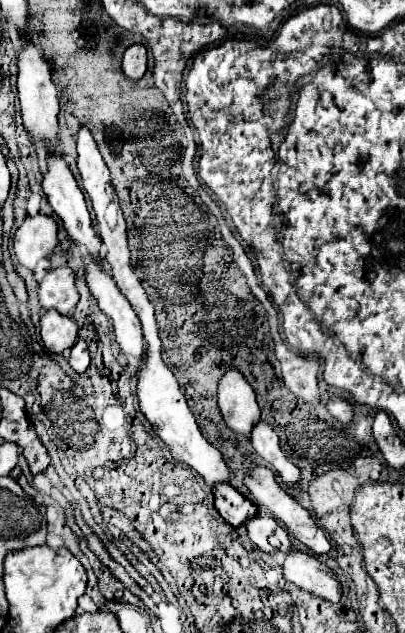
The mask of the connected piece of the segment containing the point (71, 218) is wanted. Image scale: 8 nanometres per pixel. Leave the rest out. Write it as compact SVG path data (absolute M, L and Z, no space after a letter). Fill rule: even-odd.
M47 155L47 171L43 173L43 193L47 195L47 201L49 205L53 207L53 211L61 217L69 237L77 243L77 245L83 245L87 255L93 257L95 261L103 261L101 257L101 239L99 235L95 233L95 227L93 227L93 221L89 217L89 211L87 211L87 205L85 205L85 199L83 199L83 193L81 189L77 187L67 163L59 157L59 155Z

